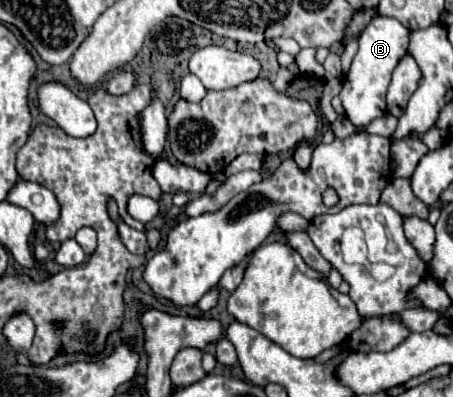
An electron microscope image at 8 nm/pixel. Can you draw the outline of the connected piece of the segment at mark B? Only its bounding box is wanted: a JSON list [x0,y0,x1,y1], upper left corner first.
[340,16,410,126]

